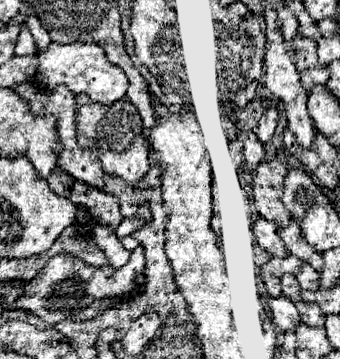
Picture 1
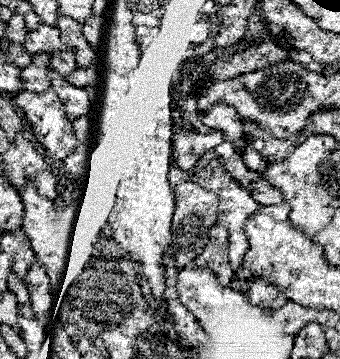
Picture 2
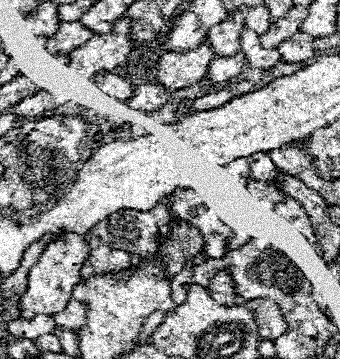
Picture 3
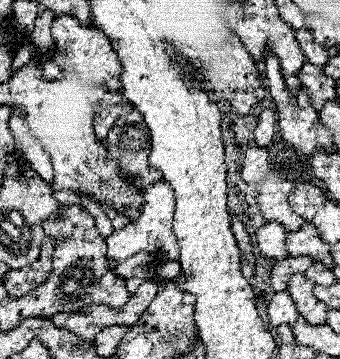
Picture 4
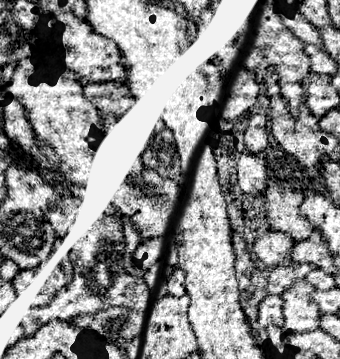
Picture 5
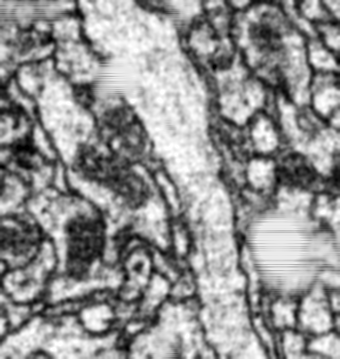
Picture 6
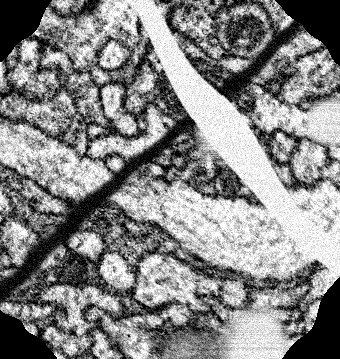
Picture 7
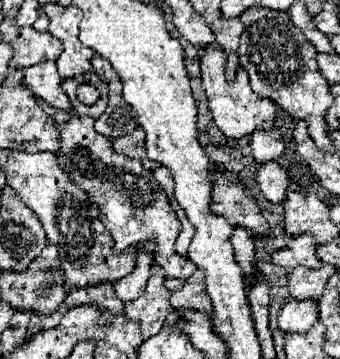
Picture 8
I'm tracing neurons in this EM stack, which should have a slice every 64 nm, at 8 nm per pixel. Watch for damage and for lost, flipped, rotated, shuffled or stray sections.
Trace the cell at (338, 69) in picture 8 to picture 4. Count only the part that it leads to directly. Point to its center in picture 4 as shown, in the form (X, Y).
(314, 53)

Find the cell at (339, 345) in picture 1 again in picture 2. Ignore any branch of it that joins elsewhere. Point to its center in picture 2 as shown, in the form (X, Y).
(46, 7)

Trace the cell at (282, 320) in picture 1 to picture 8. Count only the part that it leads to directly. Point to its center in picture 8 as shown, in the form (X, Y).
(298, 316)

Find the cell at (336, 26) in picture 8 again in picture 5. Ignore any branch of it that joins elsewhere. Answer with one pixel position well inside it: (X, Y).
(314, 9)

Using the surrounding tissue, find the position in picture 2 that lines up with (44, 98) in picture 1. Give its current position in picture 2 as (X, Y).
(265, 282)

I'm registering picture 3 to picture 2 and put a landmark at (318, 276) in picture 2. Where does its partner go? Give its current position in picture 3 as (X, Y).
(114, 358)

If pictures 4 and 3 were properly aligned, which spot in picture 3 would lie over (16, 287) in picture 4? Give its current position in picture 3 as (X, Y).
(283, 326)

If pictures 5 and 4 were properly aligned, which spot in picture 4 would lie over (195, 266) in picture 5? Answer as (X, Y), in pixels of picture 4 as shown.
(200, 266)

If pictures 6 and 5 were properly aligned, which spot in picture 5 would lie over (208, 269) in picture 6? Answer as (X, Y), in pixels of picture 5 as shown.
(200, 271)

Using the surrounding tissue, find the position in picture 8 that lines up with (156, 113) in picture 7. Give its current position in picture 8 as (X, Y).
(112, 245)

